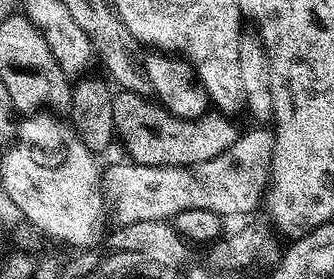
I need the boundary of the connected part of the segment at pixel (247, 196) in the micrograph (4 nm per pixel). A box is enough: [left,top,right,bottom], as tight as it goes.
[99,127,273,226]

